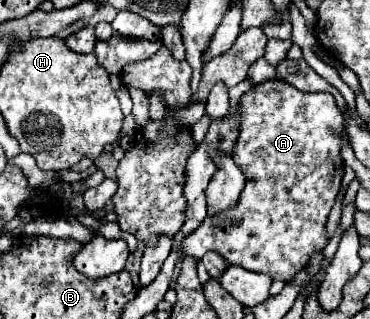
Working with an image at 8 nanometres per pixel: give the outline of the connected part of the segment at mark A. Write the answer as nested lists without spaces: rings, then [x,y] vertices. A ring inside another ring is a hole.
[[[277,78],[253,86],[241,96],[239,104],[241,122],[239,136],[233,146],[233,160],[243,170],[247,184],[235,206],[215,216],[207,216],[189,240],[185,240],[185,248],[181,248],[181,252],[199,254],[201,258],[205,252],[213,250],[229,264],[287,282],[297,274],[297,268],[305,264],[305,256],[309,256],[309,252],[323,250],[329,242],[325,224],[343,178],[343,160],[339,154],[341,140],[331,134],[331,128],[339,130],[343,126],[343,116],[331,94],[301,92]]]

